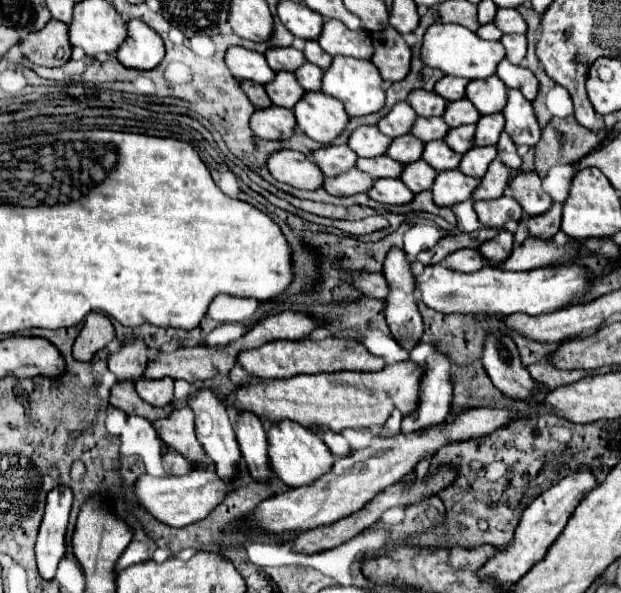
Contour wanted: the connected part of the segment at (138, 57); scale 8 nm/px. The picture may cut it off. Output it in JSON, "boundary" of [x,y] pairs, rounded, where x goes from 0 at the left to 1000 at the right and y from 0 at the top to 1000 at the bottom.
{"boundary":[[[229,34],[206,37],[206,64],[190,84],[190,101],[203,115],[216,118],[245,118],[251,115],[267,91],[261,64]]]}

